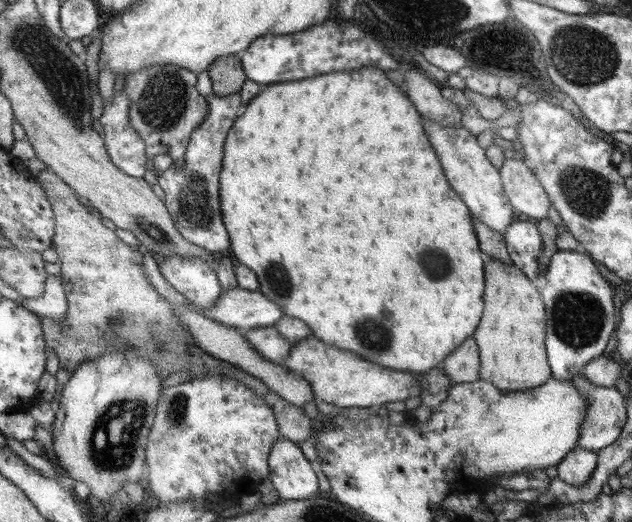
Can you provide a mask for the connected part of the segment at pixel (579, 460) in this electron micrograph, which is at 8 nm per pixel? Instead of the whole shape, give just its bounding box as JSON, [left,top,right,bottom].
[558,446,598,487]

